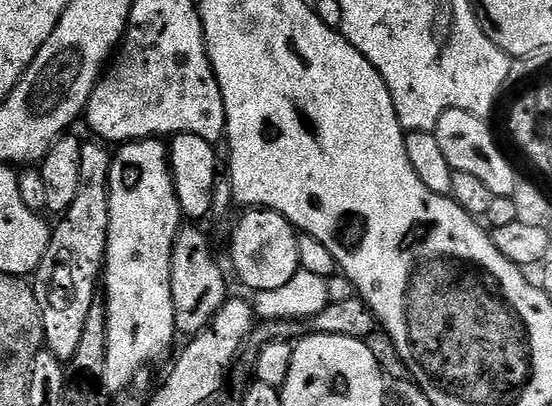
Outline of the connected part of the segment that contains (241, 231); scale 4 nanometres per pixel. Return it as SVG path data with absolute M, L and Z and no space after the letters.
M249 208L248 213L232 229L232 242L228 245L228 257L232 260L232 269L236 277L256 293L262 291L274 291L294 279L296 273L301 272L300 260L298 259L298 231L282 215L278 215L272 209Z

